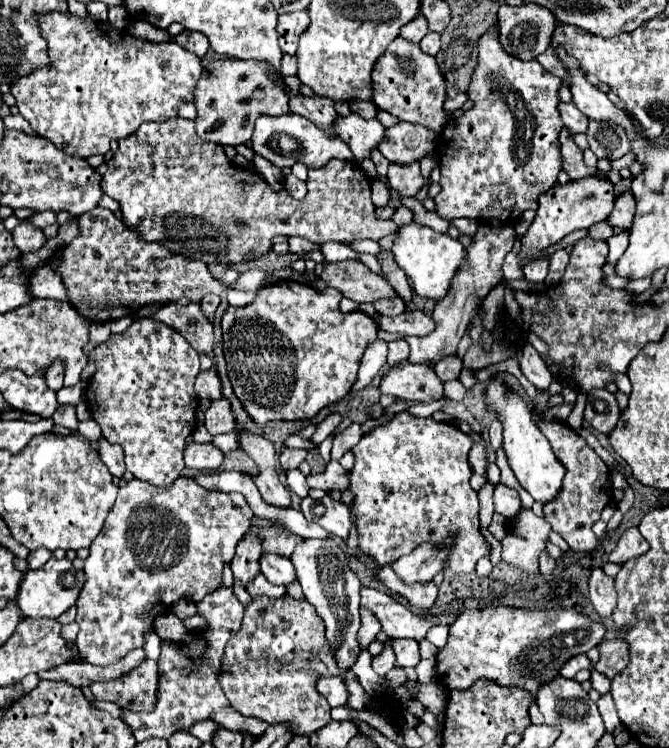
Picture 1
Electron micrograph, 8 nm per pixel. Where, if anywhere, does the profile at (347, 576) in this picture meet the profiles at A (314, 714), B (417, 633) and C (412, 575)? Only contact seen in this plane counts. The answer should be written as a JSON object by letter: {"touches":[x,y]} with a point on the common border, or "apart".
{"A":{"touches":[324,633]},"B":{"touches":[359,596]},"C":"apart"}

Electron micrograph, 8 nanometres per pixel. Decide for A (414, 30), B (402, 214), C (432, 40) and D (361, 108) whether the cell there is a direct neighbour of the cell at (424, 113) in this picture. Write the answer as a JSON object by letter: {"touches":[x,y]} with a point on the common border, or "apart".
{"A":{"touches":[408,40]},"B":"apart","C":{"touches":[424,52]},"D":{"touches":[375,104]}}

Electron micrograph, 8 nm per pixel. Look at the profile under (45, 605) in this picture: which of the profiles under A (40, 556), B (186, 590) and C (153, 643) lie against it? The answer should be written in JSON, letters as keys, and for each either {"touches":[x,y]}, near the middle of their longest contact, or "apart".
{"A":{"touches":[41,565]},"B":{"touches":[81,587]},"C":"apart"}

